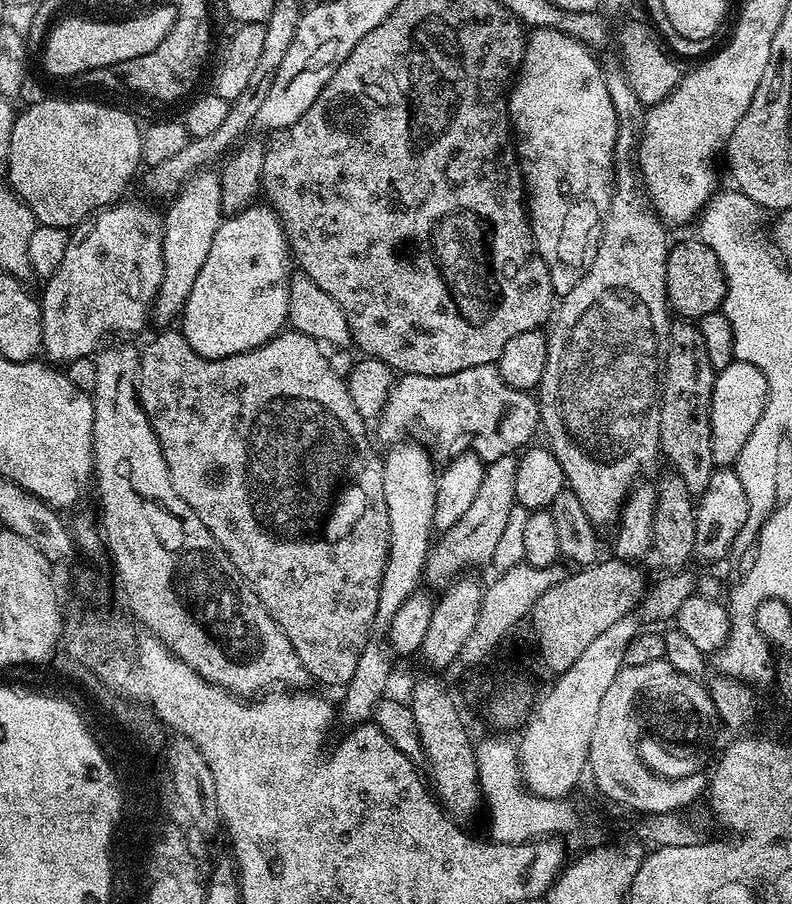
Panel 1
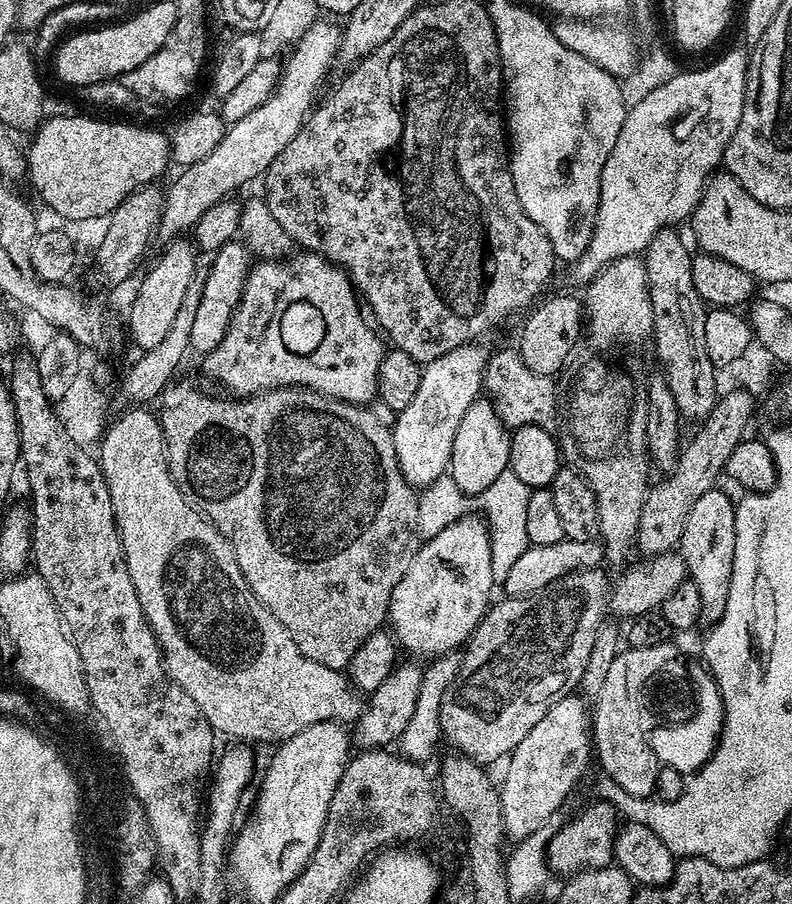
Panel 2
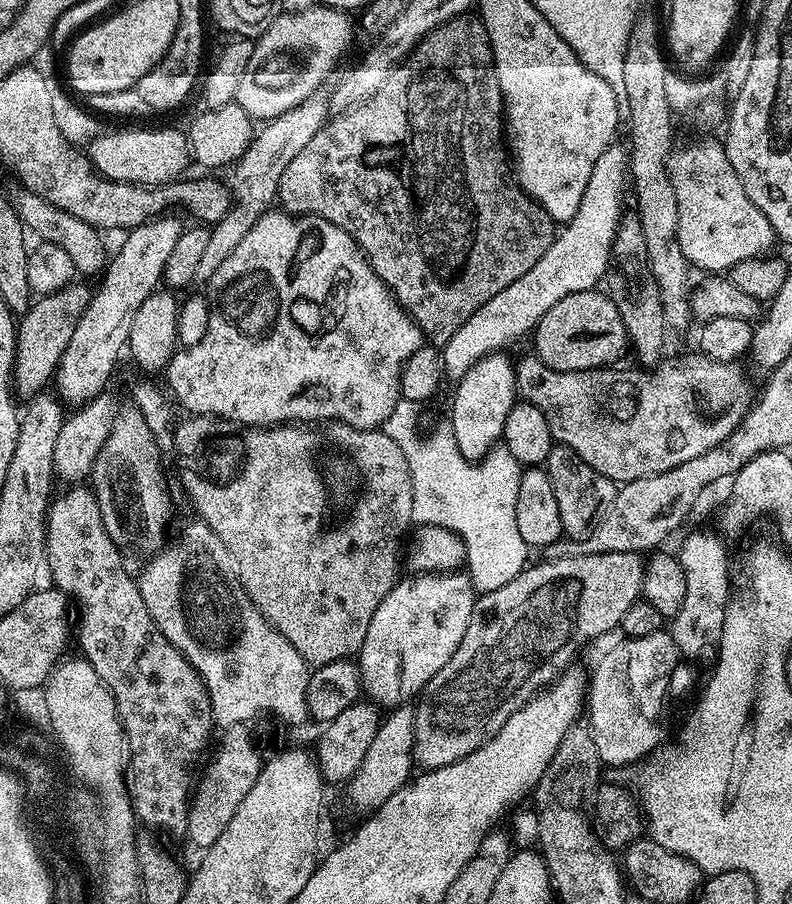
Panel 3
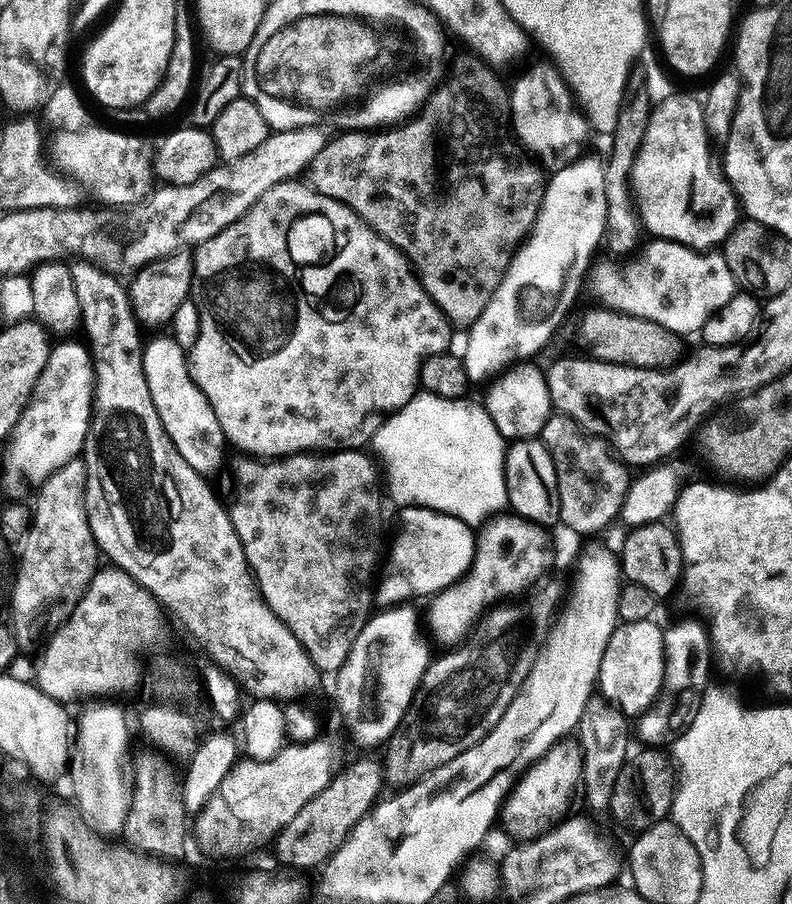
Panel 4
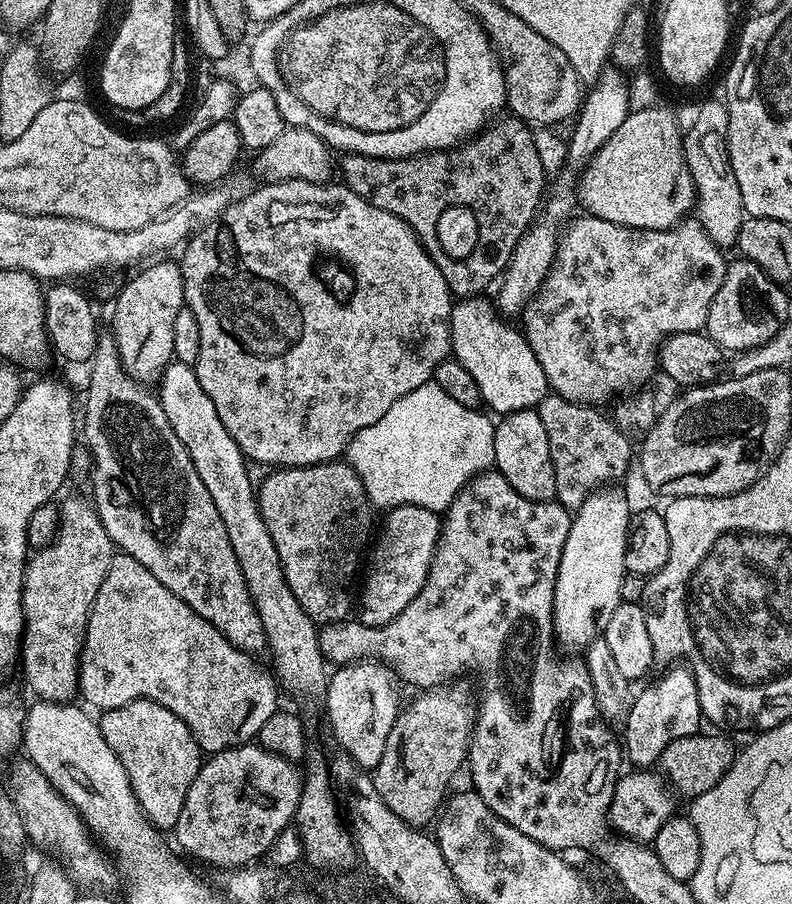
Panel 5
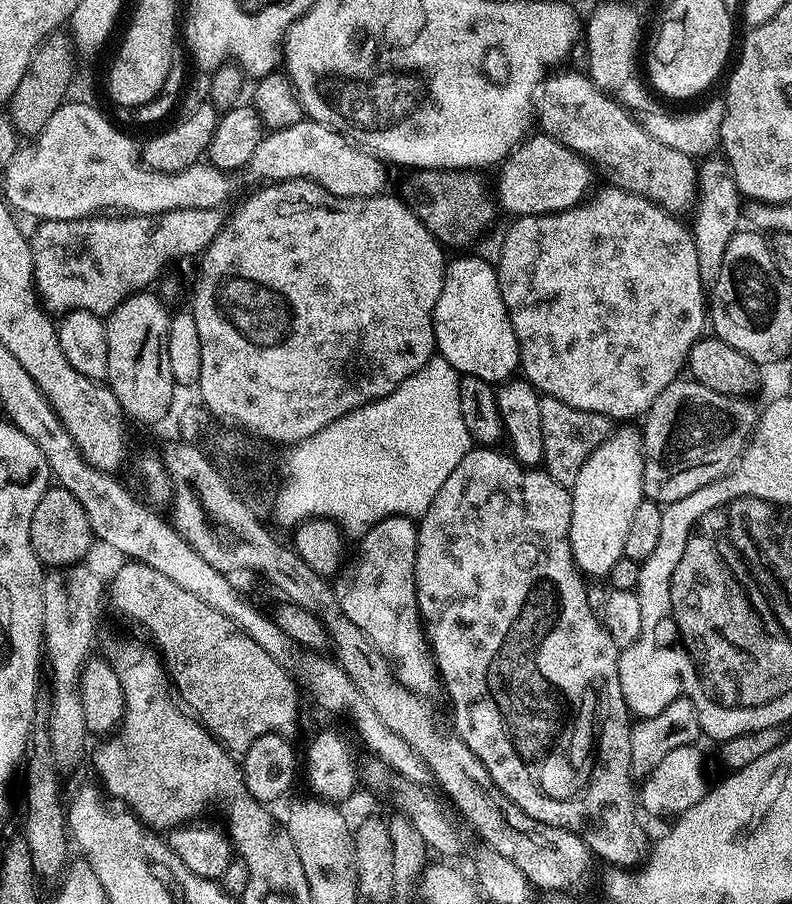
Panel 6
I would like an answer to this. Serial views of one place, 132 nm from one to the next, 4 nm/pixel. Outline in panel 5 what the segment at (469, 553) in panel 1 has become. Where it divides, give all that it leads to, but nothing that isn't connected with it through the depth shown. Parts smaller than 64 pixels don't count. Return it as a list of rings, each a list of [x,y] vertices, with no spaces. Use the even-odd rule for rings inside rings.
[[[371,658],[356,660],[353,664],[339,665],[339,667],[337,667],[328,677],[328,690],[326,695],[323,697],[322,703],[328,707],[328,722],[332,726],[333,734],[336,735],[336,740],[338,742],[336,744],[339,745],[341,749],[348,752],[349,755],[351,755],[352,758],[355,759],[365,770],[375,770],[378,766],[378,762],[382,758],[382,750],[386,750],[386,738],[390,738],[390,726],[394,726],[396,715],[399,714],[401,710],[402,699],[400,700],[399,694],[396,693],[396,684],[398,685],[398,677],[395,671],[393,671],[389,665]]]

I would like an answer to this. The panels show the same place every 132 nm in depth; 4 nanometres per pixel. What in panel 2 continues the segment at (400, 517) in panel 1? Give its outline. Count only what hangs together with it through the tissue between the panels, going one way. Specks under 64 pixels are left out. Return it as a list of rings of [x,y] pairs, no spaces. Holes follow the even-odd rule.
[[[480,342],[463,344],[458,350],[450,350],[450,354],[442,354],[442,358],[423,365],[418,394],[414,394],[410,406],[395,417],[396,424],[391,425],[398,466],[406,482],[417,490],[427,488],[449,471],[458,422],[462,422],[462,414],[466,414],[482,392],[490,355],[489,349],[482,345]]]

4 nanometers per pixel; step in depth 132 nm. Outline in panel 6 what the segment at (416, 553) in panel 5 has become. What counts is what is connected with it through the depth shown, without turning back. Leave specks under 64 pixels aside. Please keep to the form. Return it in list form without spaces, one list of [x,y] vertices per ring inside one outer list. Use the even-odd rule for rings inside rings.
[[[388,516],[382,522],[372,525],[359,537],[360,553],[343,565],[335,581],[336,597],[342,606],[342,614],[358,626],[374,642],[374,646],[384,656],[392,652],[404,652],[402,636],[416,636],[422,627],[420,607],[416,597],[416,529],[417,521],[410,516]]]

